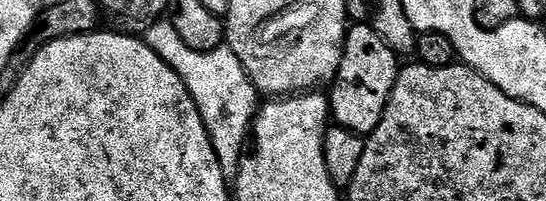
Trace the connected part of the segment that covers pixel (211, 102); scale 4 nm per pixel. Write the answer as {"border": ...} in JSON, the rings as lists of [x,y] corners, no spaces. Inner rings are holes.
{"border":[[[167,18],[158,20],[145,34],[145,39],[147,45],[181,78],[181,82],[185,82],[205,126],[210,130],[211,145],[215,148],[219,164],[224,173],[234,173],[244,155],[245,141],[261,100],[260,93],[251,83],[239,56],[226,46],[215,48],[211,52],[193,50],[185,42],[185,38],[177,34],[174,24]]]}

